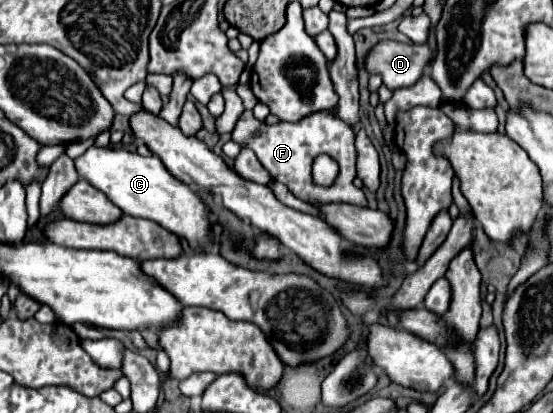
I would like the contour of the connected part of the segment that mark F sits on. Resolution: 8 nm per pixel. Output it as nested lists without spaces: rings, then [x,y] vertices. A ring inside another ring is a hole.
[[[338,107],[317,114],[307,116],[301,122],[279,122],[275,126],[267,126],[263,122],[259,122],[253,112],[245,110],[233,130],[233,140],[237,144],[247,144],[257,158],[261,160],[263,168],[271,174],[273,180],[283,182],[297,198],[301,198],[303,202],[321,202],[321,204],[329,204],[329,202],[347,202],[347,204],[355,204],[355,206],[367,206],[365,194],[363,190],[353,186],[355,180],[355,134],[351,132],[349,126],[345,126],[345,122],[341,122],[334,115],[338,112]],[[319,154],[329,154],[337,164],[339,164],[339,174],[337,174],[337,182],[333,182],[333,186],[317,186],[313,182],[311,176],[311,166],[313,160]]]

